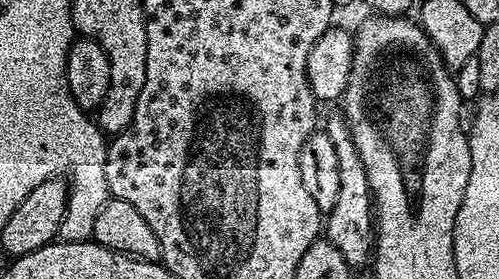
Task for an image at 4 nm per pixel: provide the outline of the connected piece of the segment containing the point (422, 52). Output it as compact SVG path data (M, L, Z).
M378 16L368 17L370 20L355 32L355 51L353 53L353 69L349 75L349 85L343 97L343 115L349 127L349 137L355 142L355 150L359 150L359 158L363 160L363 170L367 176L425 176L425 180L437 180L437 184L425 184L425 192L449 192L449 196L463 196L467 190L467 178L471 178L471 146L466 129L461 128L461 107L463 101L454 73L446 68L436 46L427 38L416 19L405 16Z

